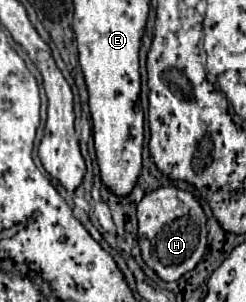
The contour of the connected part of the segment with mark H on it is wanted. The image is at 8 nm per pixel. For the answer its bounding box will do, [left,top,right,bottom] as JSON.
[137,185,207,281]

